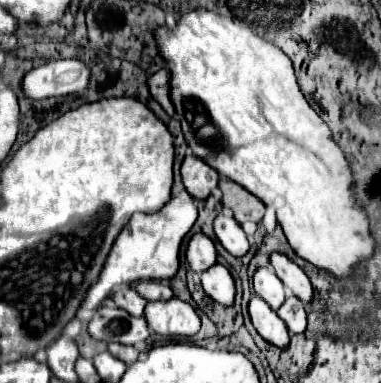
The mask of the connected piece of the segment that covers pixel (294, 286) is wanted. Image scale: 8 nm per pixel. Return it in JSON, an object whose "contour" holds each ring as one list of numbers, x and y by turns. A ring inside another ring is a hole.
{"contour":[[274,251,270,255,270,263,272,263,276,275,282,279,284,287,292,295,296,295,304,303,310,303,312,301,312,285,310,285,310,279,308,279,308,275,290,257,286,257,284,253]]}

